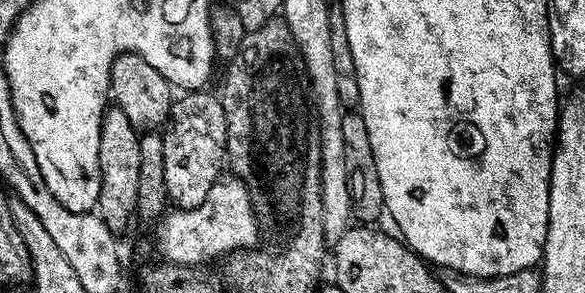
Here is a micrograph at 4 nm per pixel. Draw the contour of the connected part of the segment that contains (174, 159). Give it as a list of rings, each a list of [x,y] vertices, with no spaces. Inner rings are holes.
[[[191,90],[174,101],[171,105],[170,117],[165,124],[163,141],[165,142],[165,190],[167,199],[176,209],[186,210],[193,206],[201,206],[205,198],[209,198],[209,190],[213,190],[213,182],[221,179],[225,172],[227,154],[227,123],[222,99],[218,95],[210,96],[207,90]]]

